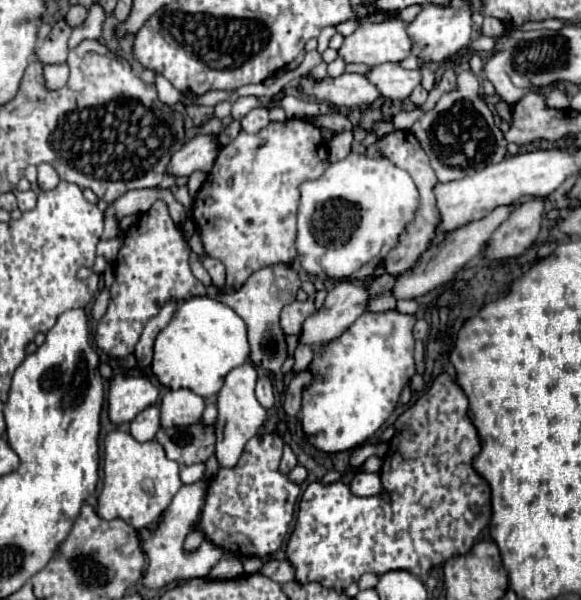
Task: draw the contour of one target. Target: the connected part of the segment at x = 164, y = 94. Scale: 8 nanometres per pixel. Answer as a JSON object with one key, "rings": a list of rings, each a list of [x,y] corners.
{"rings":[[[160,73],[155,75],[155,86],[159,91],[159,101],[163,101],[167,105],[175,105],[181,101],[181,93]]]}

